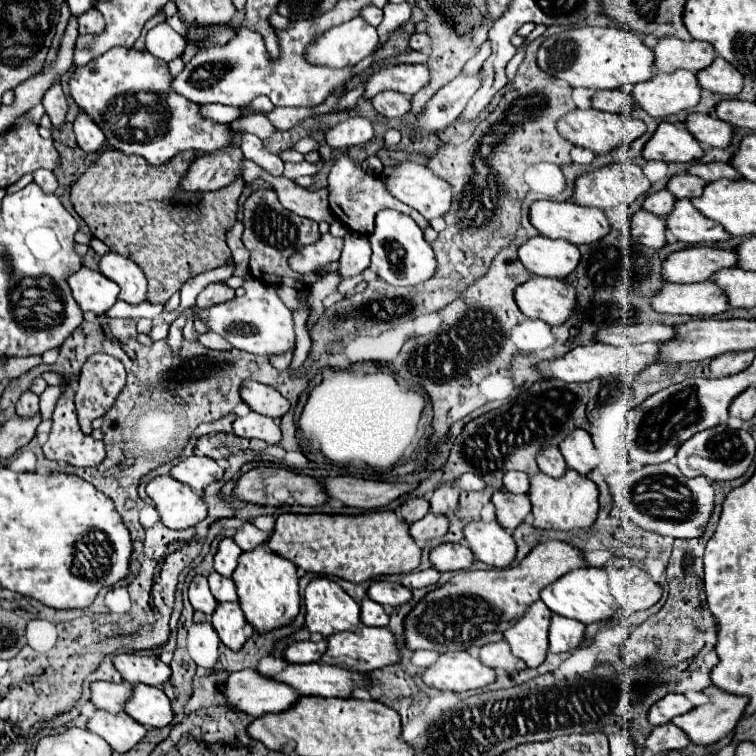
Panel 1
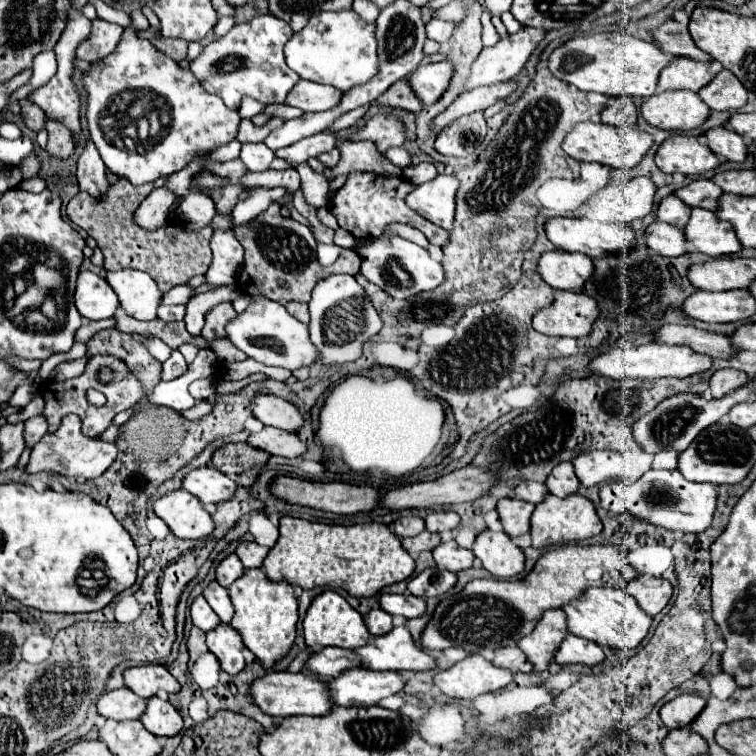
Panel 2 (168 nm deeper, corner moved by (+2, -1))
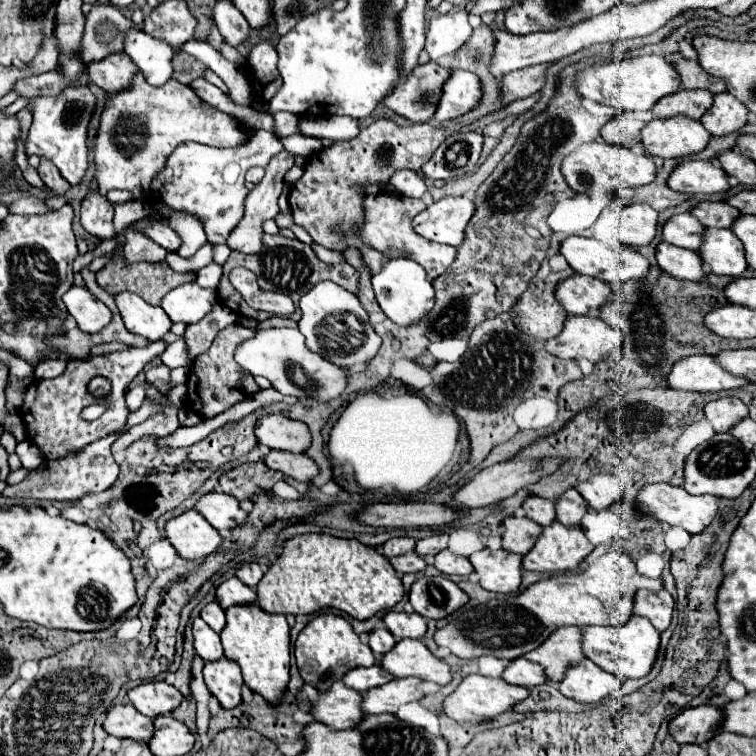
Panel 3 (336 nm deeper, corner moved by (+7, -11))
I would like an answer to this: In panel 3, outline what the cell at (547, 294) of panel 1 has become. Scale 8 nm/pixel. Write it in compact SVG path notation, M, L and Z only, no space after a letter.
M569 315L567 323L565 323L565 329L561 331L559 337L555 339L549 339L545 349L561 359L589 359L591 363L599 363L603 361L607 355L615 355L615 359L619 361L621 359L621 347L623 347L623 335L609 327L605 321L601 319L595 319L595 317L577 317L577 315Z

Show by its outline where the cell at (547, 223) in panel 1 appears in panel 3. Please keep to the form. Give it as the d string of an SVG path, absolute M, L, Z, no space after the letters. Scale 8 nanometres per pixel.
M587 237L565 239L561 243L561 255L575 269L575 273L595 277L595 279L601 279L601 281L607 281L613 285L621 285L621 283L627 283L631 279L641 279L649 273L649 261L639 251L635 251L633 247L625 247L625 245L607 247L595 239L587 239Z

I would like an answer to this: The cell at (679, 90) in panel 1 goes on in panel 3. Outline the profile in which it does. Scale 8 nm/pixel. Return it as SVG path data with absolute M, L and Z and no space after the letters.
M687 117L653 119L641 131L641 143L649 155L661 159L679 159L701 153L711 135L699 121Z

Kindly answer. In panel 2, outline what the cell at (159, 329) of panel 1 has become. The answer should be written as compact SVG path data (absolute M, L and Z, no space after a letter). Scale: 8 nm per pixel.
M161 305L158 308L158 317L166 322L182 321L186 314L185 305Z

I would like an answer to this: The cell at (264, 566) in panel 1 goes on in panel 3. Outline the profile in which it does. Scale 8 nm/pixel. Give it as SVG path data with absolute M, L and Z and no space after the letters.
M237 605L227 611L227 625L221 631L225 657L241 667L245 685L265 701L277 705L289 685L289 625L285 615L269 615L259 605Z

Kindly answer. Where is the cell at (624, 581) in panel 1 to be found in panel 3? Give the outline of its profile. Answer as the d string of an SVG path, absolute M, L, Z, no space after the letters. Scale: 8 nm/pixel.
M641 589L635 595L635 607L633 607L635 615L647 617L657 631L665 631L669 627L673 609L675 609L675 601L665 589L661 591Z

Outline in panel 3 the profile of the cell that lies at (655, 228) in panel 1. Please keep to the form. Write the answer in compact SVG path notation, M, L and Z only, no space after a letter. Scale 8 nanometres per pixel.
M665 241L657 247L657 261L659 261L659 267L675 279L703 281L707 275L703 271L703 259L699 253L681 249L681 247L673 247Z

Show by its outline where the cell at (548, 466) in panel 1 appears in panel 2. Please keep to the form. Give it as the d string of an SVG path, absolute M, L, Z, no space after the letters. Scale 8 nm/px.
M564 461L562 465L556 465L550 473L550 477L546 479L546 487L550 493L554 493L556 497L566 497L570 493L578 491L578 477L574 475L574 467L572 463Z

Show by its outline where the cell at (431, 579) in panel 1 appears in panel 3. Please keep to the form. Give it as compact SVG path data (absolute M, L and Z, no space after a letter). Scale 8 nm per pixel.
M421 577L411 585L409 603L427 619L445 619L469 603L469 595L447 577Z

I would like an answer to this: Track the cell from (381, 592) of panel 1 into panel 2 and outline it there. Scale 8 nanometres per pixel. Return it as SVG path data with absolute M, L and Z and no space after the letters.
M384 593L380 595L380 607L390 615L402 615L406 619L412 619L426 611L426 601L410 593Z

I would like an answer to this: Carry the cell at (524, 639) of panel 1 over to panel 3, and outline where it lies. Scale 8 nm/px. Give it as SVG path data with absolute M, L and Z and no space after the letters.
M559 627L543 645L527 653L525 659L539 663L545 669L549 681L559 683L569 667L575 667L581 663L581 659L585 659L581 651L581 629Z

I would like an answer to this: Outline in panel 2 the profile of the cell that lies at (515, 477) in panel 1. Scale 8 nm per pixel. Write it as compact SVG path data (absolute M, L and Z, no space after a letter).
M522 481L518 487L516 487L516 497L518 499L524 499L524 501L530 501L530 503L540 503L544 497L546 497L548 489L546 485L542 483L536 483L536 481Z

